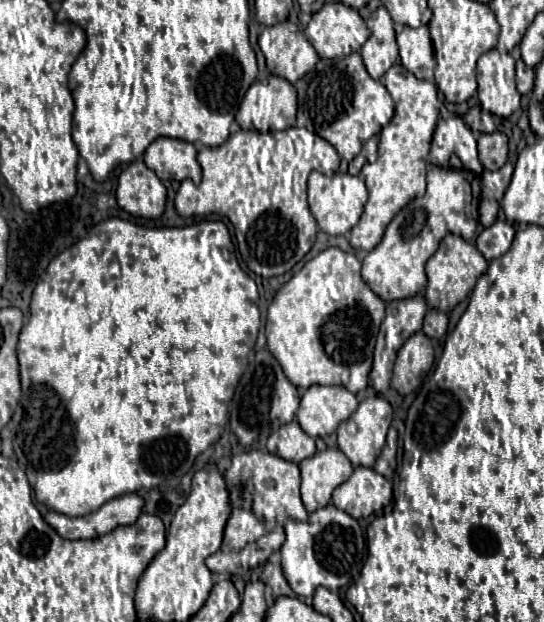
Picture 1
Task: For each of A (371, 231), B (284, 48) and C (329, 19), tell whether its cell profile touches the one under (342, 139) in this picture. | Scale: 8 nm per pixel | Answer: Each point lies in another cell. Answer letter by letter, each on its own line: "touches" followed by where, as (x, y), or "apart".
A: touches (393, 104)
B: touches (307, 72)
C: touches (341, 57)

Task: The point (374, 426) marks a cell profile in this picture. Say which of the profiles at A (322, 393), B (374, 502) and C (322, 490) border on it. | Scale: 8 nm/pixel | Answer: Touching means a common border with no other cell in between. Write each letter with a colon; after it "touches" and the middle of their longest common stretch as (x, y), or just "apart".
A: touches (349, 417)
B: touches (363, 466)
C: touches (345, 455)

